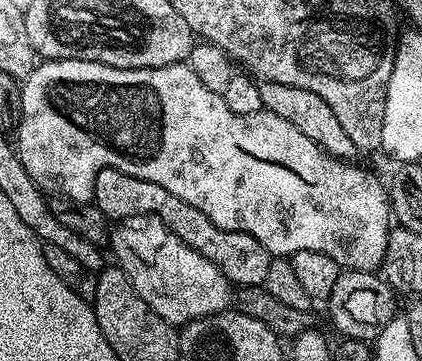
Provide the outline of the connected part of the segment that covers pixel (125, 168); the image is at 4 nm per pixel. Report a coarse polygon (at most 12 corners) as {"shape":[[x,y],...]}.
{"shape":[[51,59],[16,150],[152,181],[274,257],[377,272],[387,188],[186,63]]}

